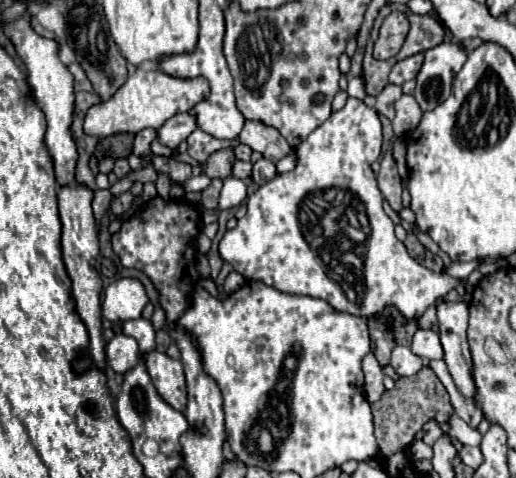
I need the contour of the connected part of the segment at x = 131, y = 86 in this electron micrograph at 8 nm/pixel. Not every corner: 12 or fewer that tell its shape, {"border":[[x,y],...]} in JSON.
{"border":[[138,68],[84,120],[90,136],[158,130],[210,94],[206,78]]}

